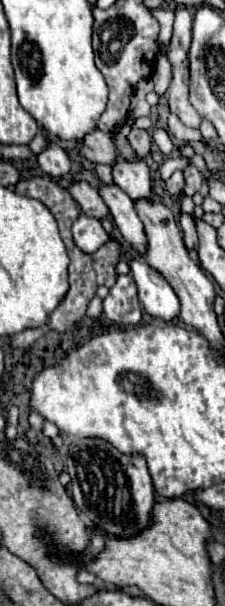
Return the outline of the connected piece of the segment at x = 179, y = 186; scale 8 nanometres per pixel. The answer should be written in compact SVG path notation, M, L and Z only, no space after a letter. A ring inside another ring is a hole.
M180 170L175 171L172 176L165 182L165 190L173 196L177 196L183 191L185 180L183 172Z

